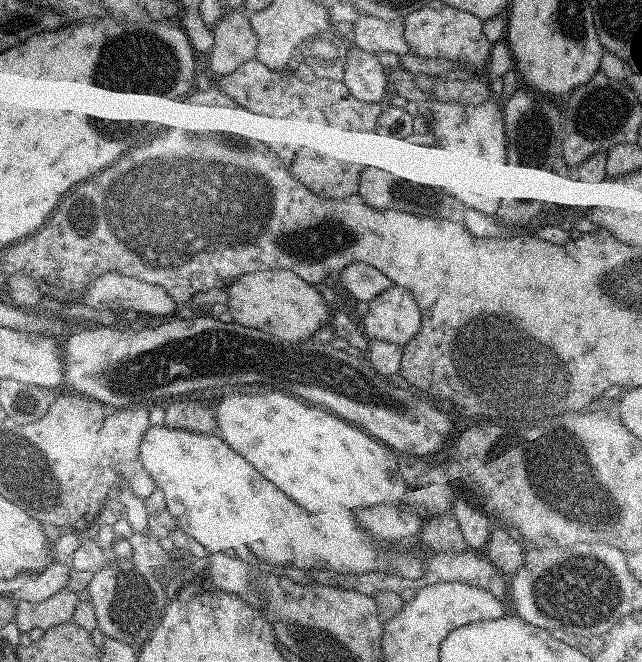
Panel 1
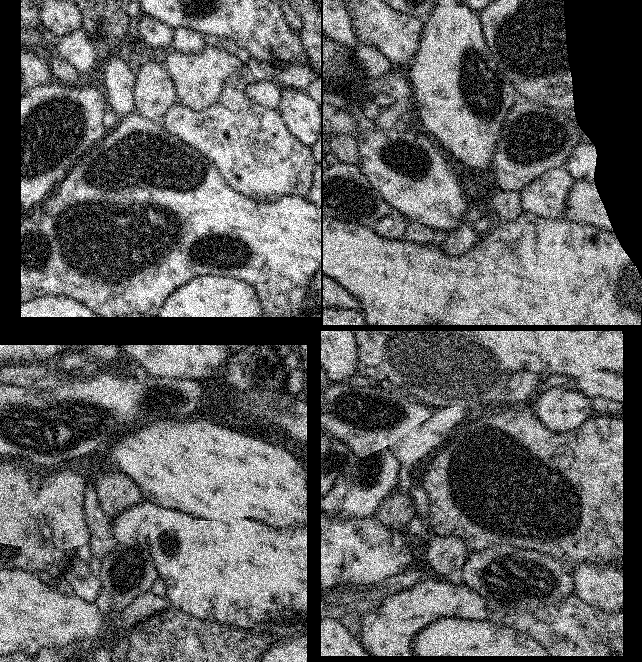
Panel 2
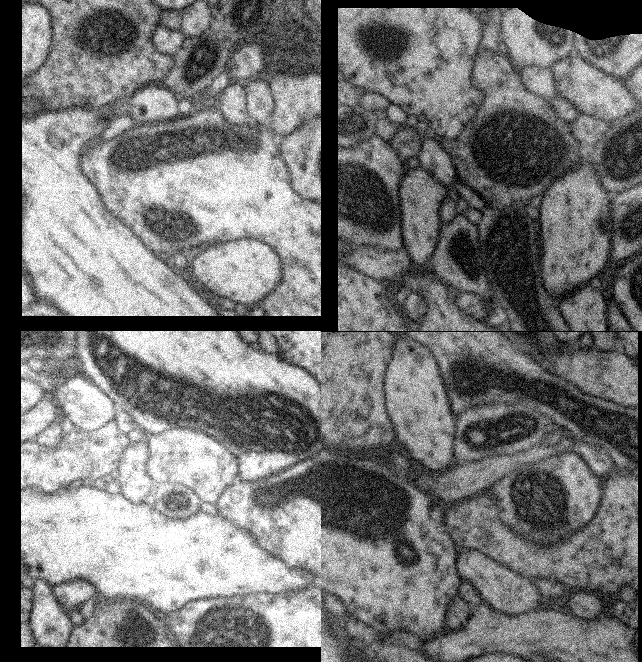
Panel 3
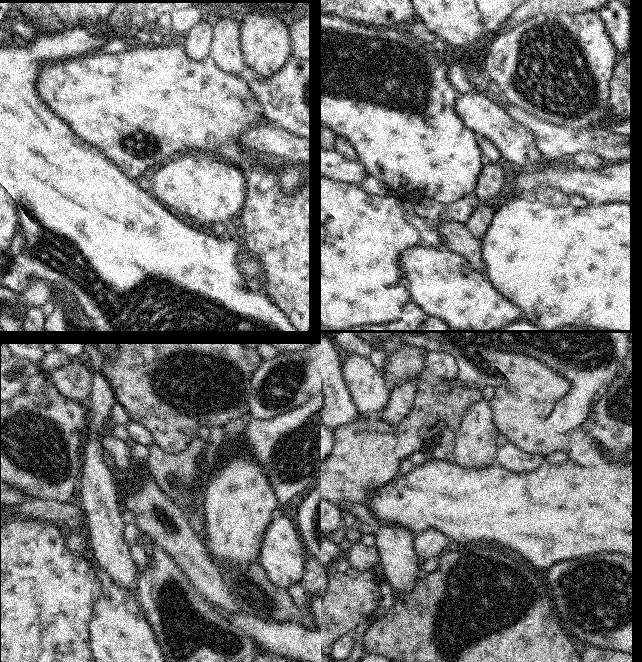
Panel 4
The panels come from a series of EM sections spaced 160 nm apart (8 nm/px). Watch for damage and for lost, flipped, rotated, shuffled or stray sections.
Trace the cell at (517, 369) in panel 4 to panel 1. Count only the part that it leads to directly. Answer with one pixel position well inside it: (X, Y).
(191, 416)

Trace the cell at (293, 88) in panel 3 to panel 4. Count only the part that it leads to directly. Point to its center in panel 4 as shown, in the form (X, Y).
(264, 40)

